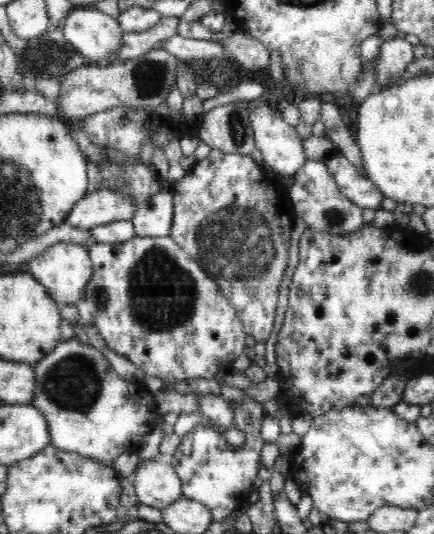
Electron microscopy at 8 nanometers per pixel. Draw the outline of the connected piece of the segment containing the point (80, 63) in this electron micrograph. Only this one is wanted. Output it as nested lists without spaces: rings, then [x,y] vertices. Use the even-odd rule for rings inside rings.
[[[59,25],[49,27],[43,36],[26,43],[29,47],[25,55],[18,56],[18,66],[25,84],[33,73],[48,73],[61,80],[69,71],[89,66],[89,60],[76,52]]]

